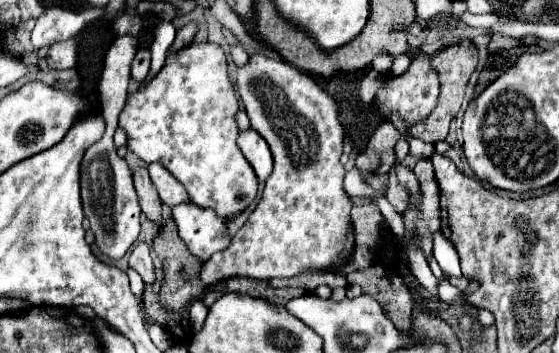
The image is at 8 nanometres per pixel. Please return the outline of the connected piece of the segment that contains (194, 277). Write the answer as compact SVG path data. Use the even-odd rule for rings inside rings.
M168 219L162 223L158 235L154 237L154 251L158 253L158 257L164 261L164 281L162 281L162 289L160 289L160 301L164 301L164 305L168 309L182 309L188 303L192 303L194 299L198 299L204 293L204 283L200 281L200 261L196 261L196 257L192 257L192 253L188 251L188 247L184 245L184 241L178 237L176 231L176 223L174 219Z

